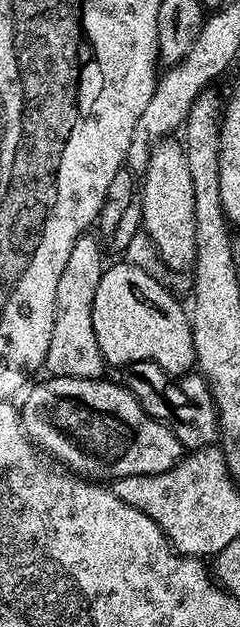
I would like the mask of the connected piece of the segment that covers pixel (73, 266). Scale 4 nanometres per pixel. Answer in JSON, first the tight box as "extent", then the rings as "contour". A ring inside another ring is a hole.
{"extent":[45,233,105,378],"contour":[[[90,233],[82,234],[69,252],[65,272],[57,283],[57,308],[53,324],[53,340],[49,340],[49,352],[45,363],[48,375],[57,378],[103,378],[105,363],[97,344],[97,332],[93,328],[95,289],[105,269],[105,261],[99,255],[99,242]]]}

